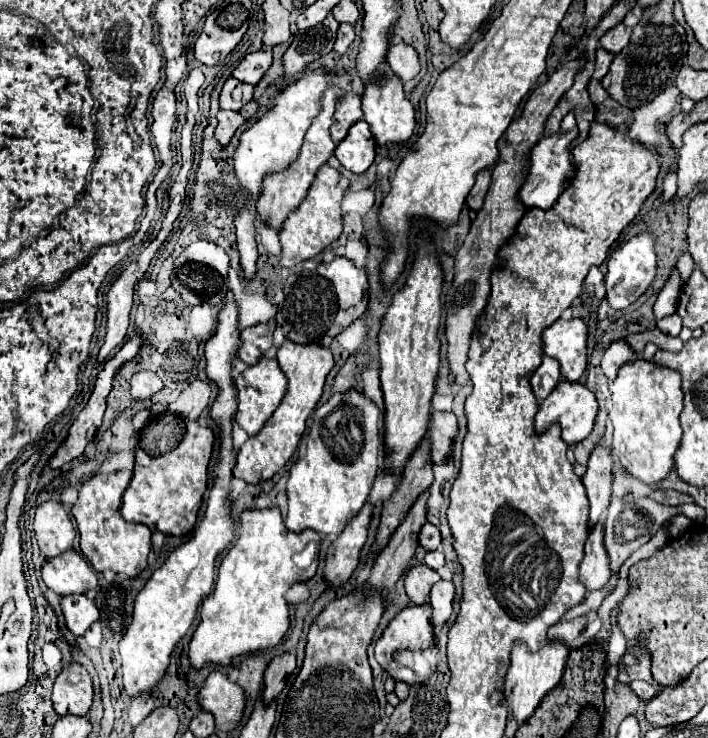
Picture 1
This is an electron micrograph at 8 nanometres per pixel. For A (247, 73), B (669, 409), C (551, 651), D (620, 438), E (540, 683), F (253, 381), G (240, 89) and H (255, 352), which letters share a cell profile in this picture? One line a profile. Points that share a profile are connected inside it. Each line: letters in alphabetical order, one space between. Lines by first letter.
A
B D
C E
F
G
H

